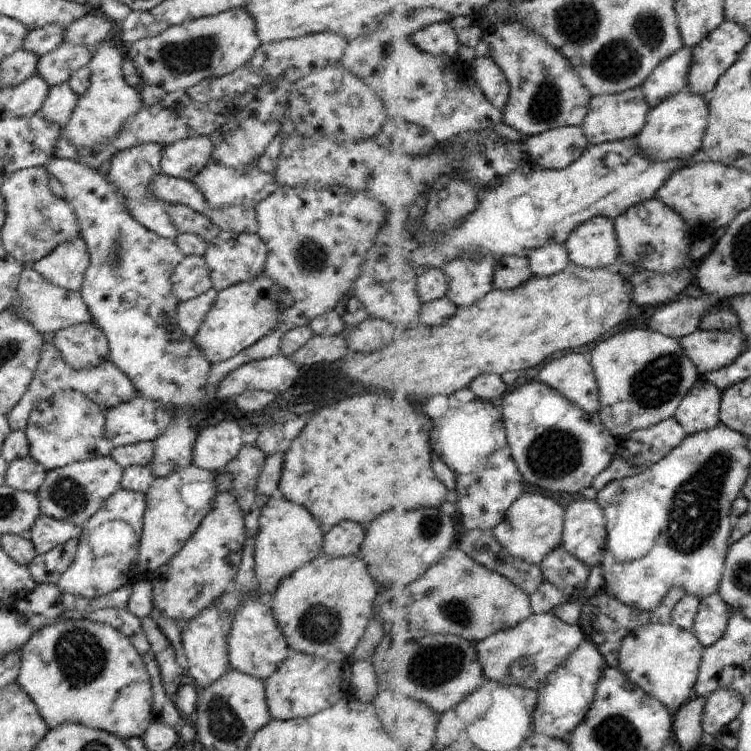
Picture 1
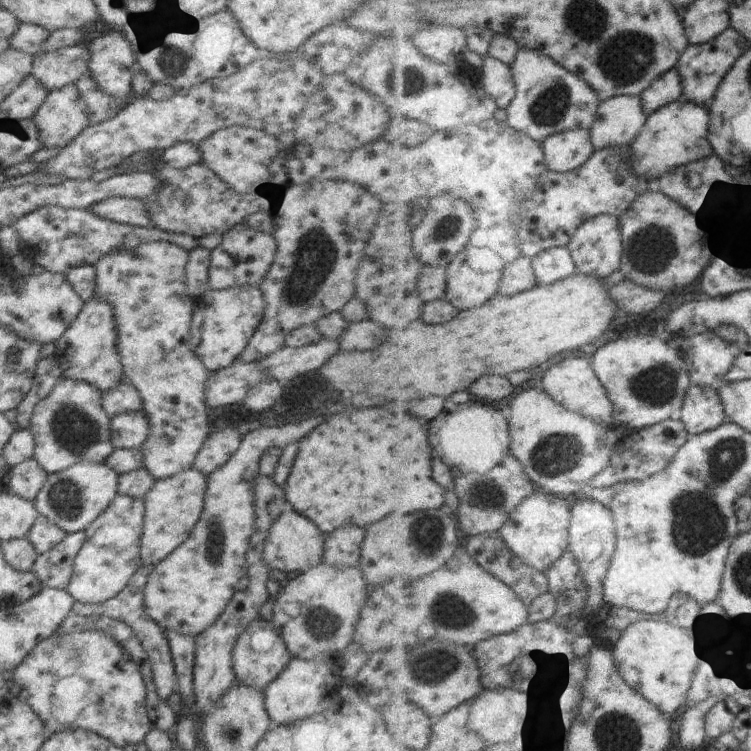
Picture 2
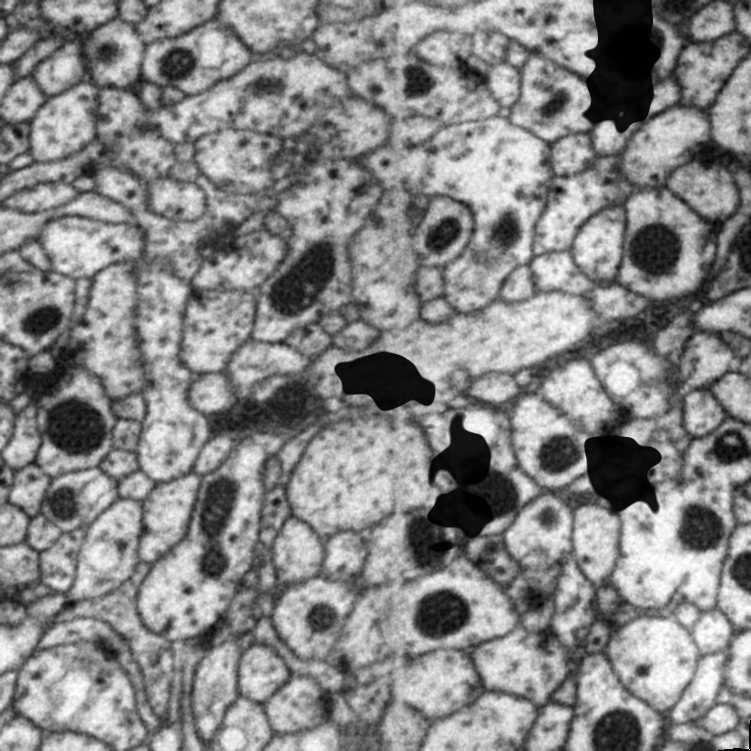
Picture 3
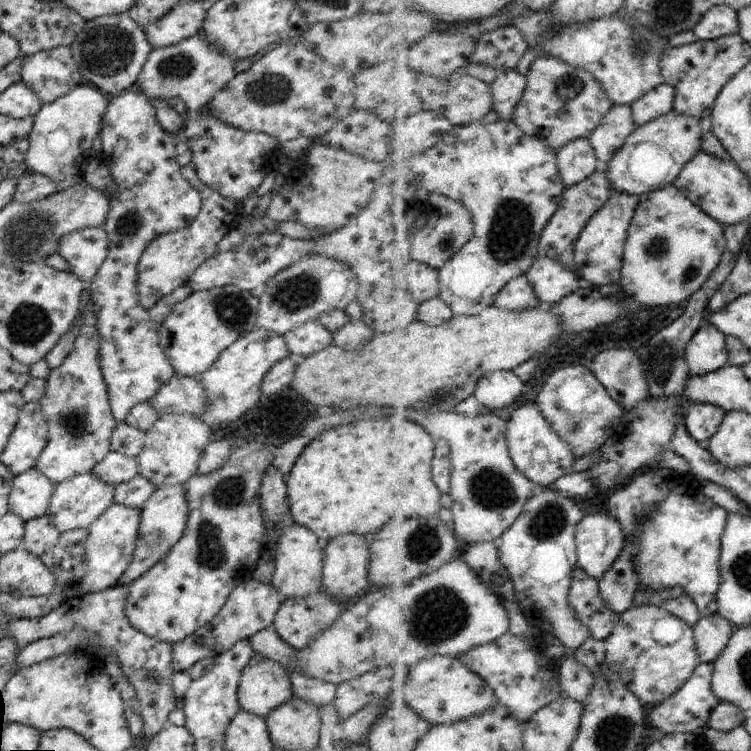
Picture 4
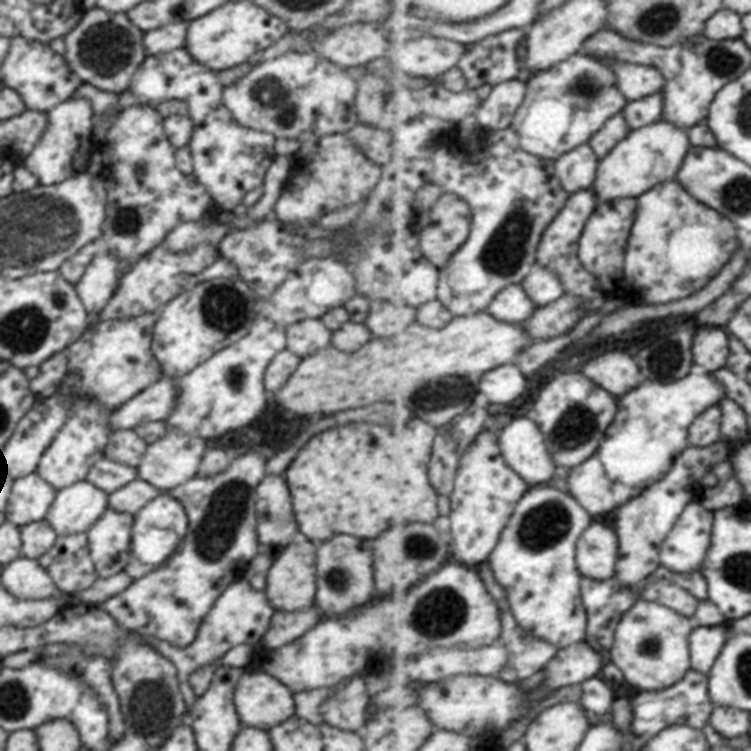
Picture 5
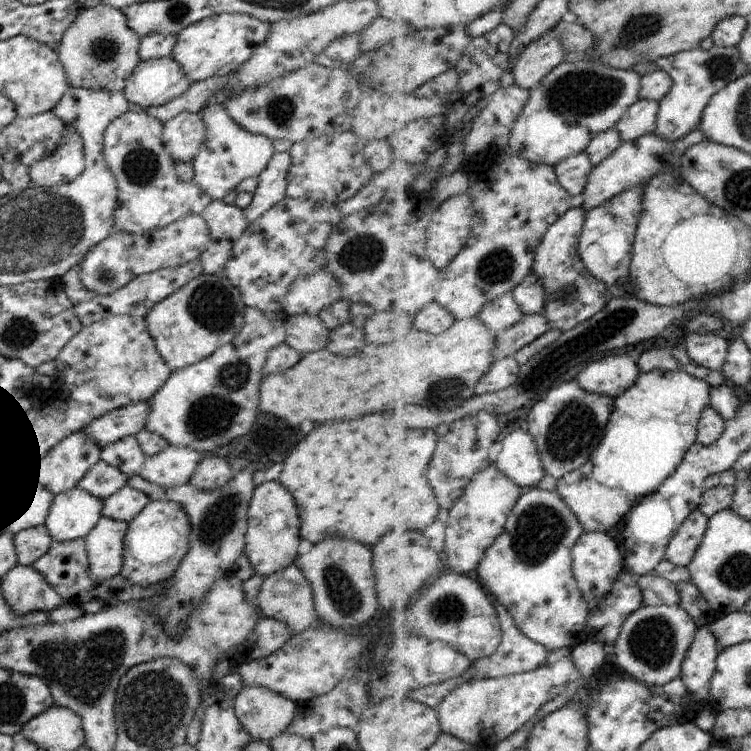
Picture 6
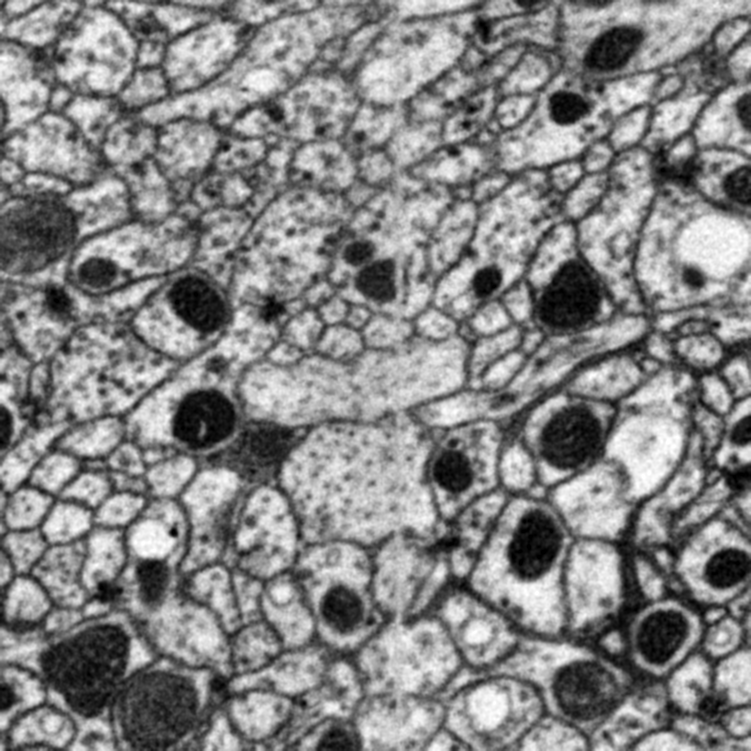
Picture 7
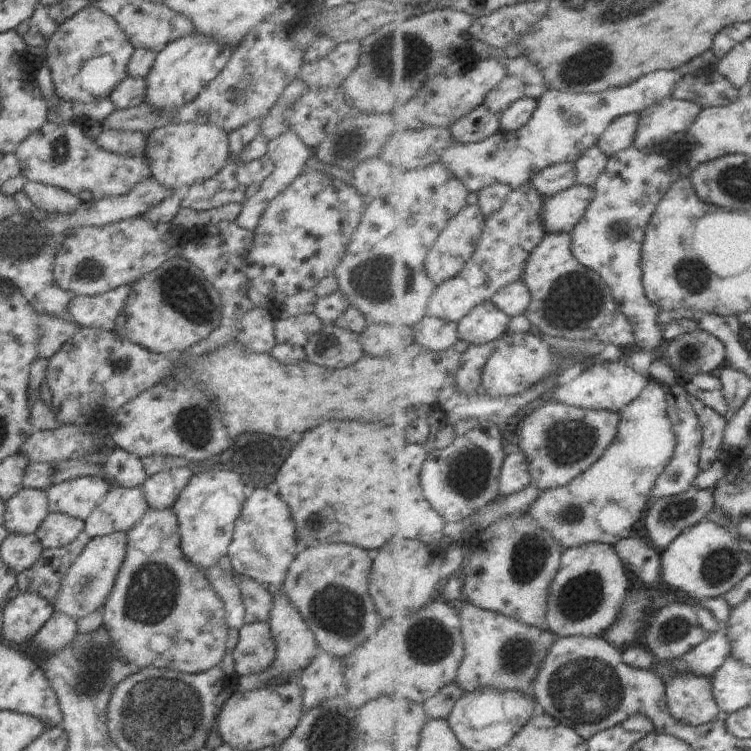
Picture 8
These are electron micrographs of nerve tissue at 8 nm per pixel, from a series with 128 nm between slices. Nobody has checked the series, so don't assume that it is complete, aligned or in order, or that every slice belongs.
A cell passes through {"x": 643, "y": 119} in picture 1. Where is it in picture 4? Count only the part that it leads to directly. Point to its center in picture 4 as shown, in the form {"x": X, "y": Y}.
{"x": 609, "y": 139}

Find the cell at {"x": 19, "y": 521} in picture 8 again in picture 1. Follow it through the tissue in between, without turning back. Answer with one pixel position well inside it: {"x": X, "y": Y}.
{"x": 24, "y": 474}

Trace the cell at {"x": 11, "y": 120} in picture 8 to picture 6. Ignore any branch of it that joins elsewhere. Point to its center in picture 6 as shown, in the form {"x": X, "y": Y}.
{"x": 29, "y": 73}

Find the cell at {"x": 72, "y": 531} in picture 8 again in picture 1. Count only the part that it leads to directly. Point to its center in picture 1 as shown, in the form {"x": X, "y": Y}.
{"x": 74, "y": 494}

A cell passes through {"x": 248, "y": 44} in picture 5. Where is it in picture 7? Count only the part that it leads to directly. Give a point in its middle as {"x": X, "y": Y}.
{"x": 193, "y": 60}

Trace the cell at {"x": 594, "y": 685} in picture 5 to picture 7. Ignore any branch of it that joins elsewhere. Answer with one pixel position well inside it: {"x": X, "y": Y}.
{"x": 648, "y": 710}

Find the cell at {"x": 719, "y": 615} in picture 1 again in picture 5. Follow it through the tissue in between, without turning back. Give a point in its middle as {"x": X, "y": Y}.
{"x": 706, "y": 642}

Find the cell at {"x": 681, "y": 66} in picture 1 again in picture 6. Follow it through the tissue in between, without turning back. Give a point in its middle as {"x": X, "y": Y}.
{"x": 643, "y": 119}

